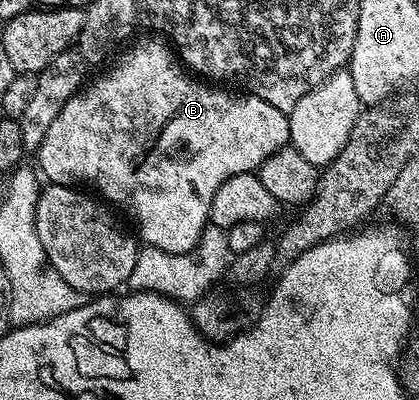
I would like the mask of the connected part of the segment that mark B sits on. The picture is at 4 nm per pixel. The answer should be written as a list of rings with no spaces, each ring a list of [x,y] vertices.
[[[151,36],[148,42],[137,43],[108,74],[101,75],[102,73],[100,73],[94,81],[84,85],[78,94],[72,96],[69,104],[65,104],[65,108],[61,108],[61,113],[57,115],[57,120],[53,120],[53,125],[49,127],[49,132],[45,132],[45,140],[37,148],[40,166],[38,166],[38,169],[46,181],[48,178],[49,181],[56,182],[59,185],[56,187],[59,188],[74,187],[71,186],[74,182],[88,182],[89,185],[96,186],[100,190],[98,193],[112,207],[120,206],[135,221],[135,226],[139,229],[140,234],[138,234],[138,237],[146,245],[153,248],[161,248],[161,252],[184,254],[193,249],[201,240],[203,230],[209,224],[211,205],[213,204],[213,196],[217,192],[217,188],[221,188],[221,184],[225,180],[229,180],[229,176],[258,171],[259,166],[266,158],[273,156],[273,152],[282,150],[284,146],[290,143],[291,133],[289,132],[289,124],[287,123],[287,114],[284,111],[273,108],[273,104],[265,104],[265,100],[261,100],[252,94],[246,92],[231,92],[235,94],[226,94],[223,91],[226,89],[216,88],[214,85],[208,84],[198,77],[189,76],[182,61],[177,57],[176,51],[166,41],[163,41],[163,43],[158,42],[158,40],[163,41],[158,37]]]

